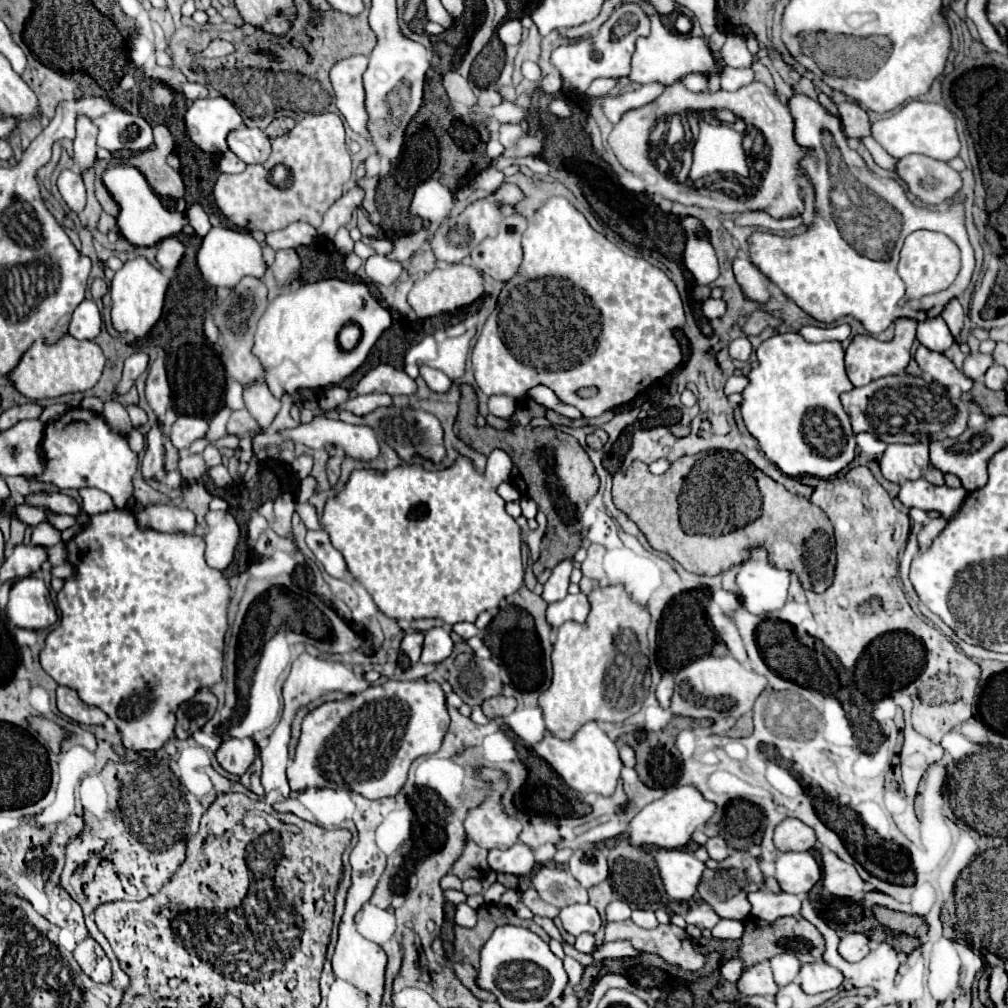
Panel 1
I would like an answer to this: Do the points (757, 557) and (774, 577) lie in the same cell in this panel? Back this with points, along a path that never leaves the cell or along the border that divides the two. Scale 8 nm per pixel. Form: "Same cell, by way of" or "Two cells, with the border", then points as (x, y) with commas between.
Same cell, by way of (763, 569)

